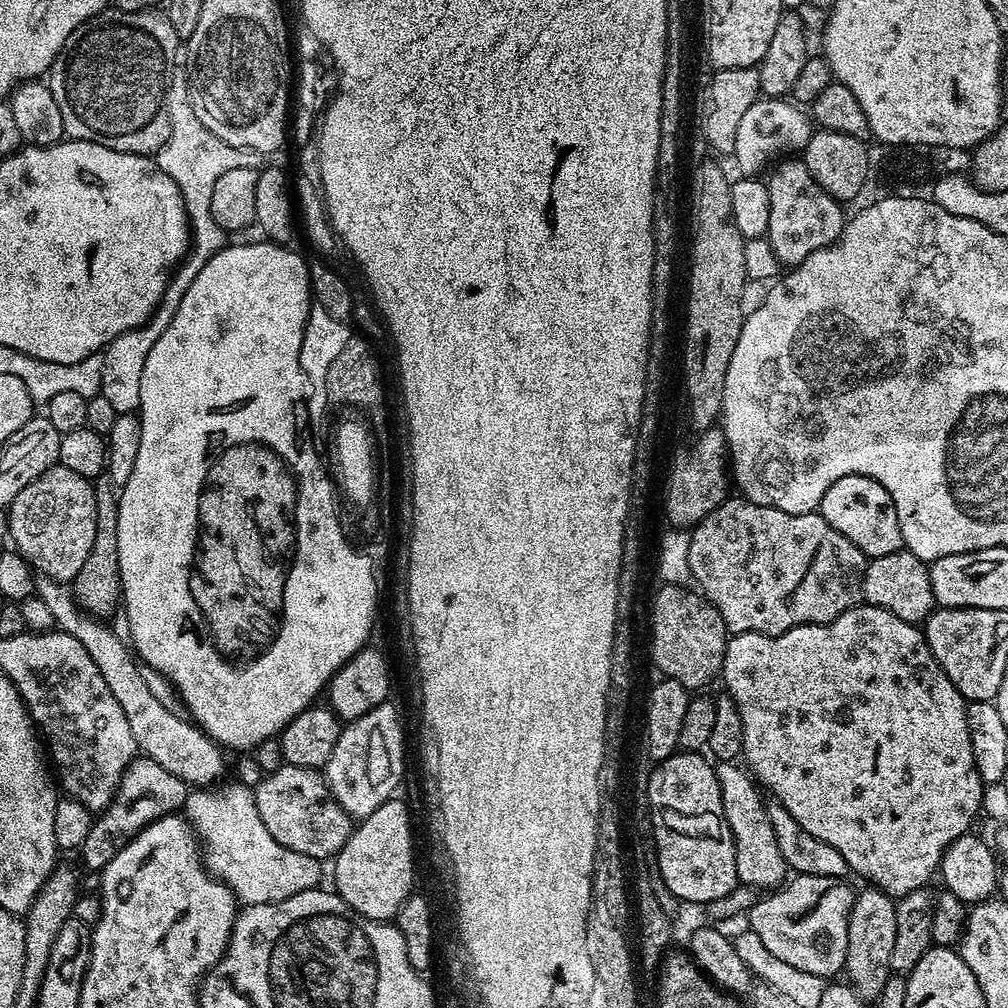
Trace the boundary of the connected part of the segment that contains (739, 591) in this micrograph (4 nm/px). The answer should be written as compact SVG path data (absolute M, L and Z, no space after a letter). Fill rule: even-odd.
M729 498L724 503L719 504L706 518L702 518L694 525L690 532L690 570L692 576L698 580L704 599L708 600L722 614L722 622L728 628L729 633L737 632L757 632L767 636L777 636L786 634L786 630L794 630L803 624L828 624L834 618L838 618L846 610L857 607L861 603L864 591L862 582L864 581L864 565L866 557L850 538L838 534L826 518L820 516L819 511L807 512L806 514L786 514L786 510L778 510L770 506L755 504L743 498Z

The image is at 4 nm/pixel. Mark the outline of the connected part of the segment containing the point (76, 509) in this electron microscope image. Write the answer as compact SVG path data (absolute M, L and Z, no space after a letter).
M59 466L46 470L7 509L8 534L15 551L26 558L26 562L41 577L48 577L59 582L71 582L78 570L82 570L82 562L90 555L90 546L94 546L94 526L96 525L96 489L93 481L82 478L82 474L74 474L74 470L66 470Z

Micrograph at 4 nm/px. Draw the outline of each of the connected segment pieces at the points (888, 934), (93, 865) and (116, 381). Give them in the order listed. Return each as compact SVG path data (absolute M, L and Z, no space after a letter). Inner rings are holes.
M875 886L859 889L848 919L844 972L852 987L865 1001L875 1001L883 990L883 984L893 974L890 958L894 954L894 934L898 934L896 900Z
M136 757L128 764L111 806L93 819L90 833L78 850L78 857L80 856L85 868L94 872L103 871L118 850L124 848L141 829L148 827L160 817L179 811L184 805L187 793L188 786L184 780L170 774L148 757Z
M173 75L166 99L170 118L170 138L154 153L154 159L156 165L166 170L166 174L170 174L170 178L174 178L174 182L180 188L184 199L184 209L188 215L190 243L182 263L173 271L159 305L150 319L138 328L131 328L118 334L118 338L111 340L103 349L104 365L100 390L118 414L132 414L139 409L142 366L146 362L146 354L150 354L154 342L158 342L166 326L170 326L178 310L178 302L182 302L190 282L198 278L198 270L202 270L202 266L206 266L206 262L210 262L210 258L214 258L214 254L218 254L226 246L224 228L218 226L218 222L214 222L214 214L210 210L214 182L218 182L218 178L222 178L226 170L259 169L262 164L261 153L251 152L248 148L230 146L230 142L222 142L218 134L210 134L210 130L206 130L206 126L198 122L198 114L194 114L194 106L188 97L187 75Z

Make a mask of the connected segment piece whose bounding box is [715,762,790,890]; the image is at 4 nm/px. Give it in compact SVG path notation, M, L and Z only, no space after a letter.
M720 762L715 765L715 769L722 794L722 810L726 814L726 822L730 826L734 842L737 881L752 885L757 890L772 890L783 885L790 869L782 858L782 850L778 850L778 842L774 839L774 826L770 826L768 804L761 789L747 767L739 763Z

